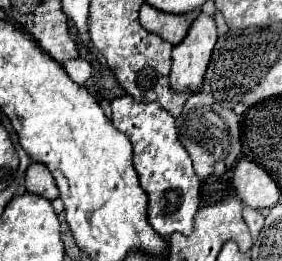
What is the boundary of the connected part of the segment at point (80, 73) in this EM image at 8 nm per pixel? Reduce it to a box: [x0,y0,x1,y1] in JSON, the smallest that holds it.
[63,57,91,85]

